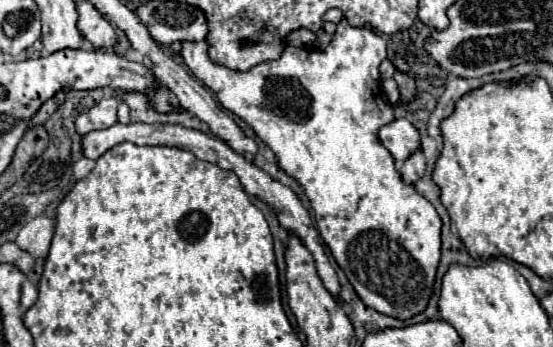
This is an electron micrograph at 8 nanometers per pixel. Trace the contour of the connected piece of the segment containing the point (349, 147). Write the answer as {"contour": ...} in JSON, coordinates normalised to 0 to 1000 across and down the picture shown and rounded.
{"contour":[[[622,52],[611,63],[608,98],[590,138],[521,133],[503,173],[474,179],[448,207],[423,207],[387,184],[376,167],[373,115],[365,127],[329,121],[329,161],[347,213],[391,271],[398,300],[438,340],[503,450],[506,484],[542,524],[571,617],[582,692],[593,703],[651,865],[687,905],[720,922],[741,922],[767,899],[781,859],[796,755],[799,634],[788,599],[749,536],[727,524],[709,444],[684,398],[684,375],[712,346],[709,305],[687,282],[684,190],[698,167],[698,121],[687,98],[669,75],[640,81]]]}

